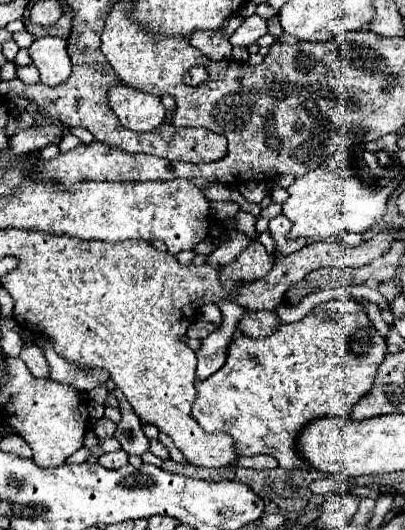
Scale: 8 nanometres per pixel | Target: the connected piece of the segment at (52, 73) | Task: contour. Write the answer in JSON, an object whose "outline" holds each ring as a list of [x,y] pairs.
{"outline":[[[45,36],[33,40],[29,56],[41,72],[45,86],[59,86],[71,76],[71,58],[67,54],[67,42],[63,38]]]}

